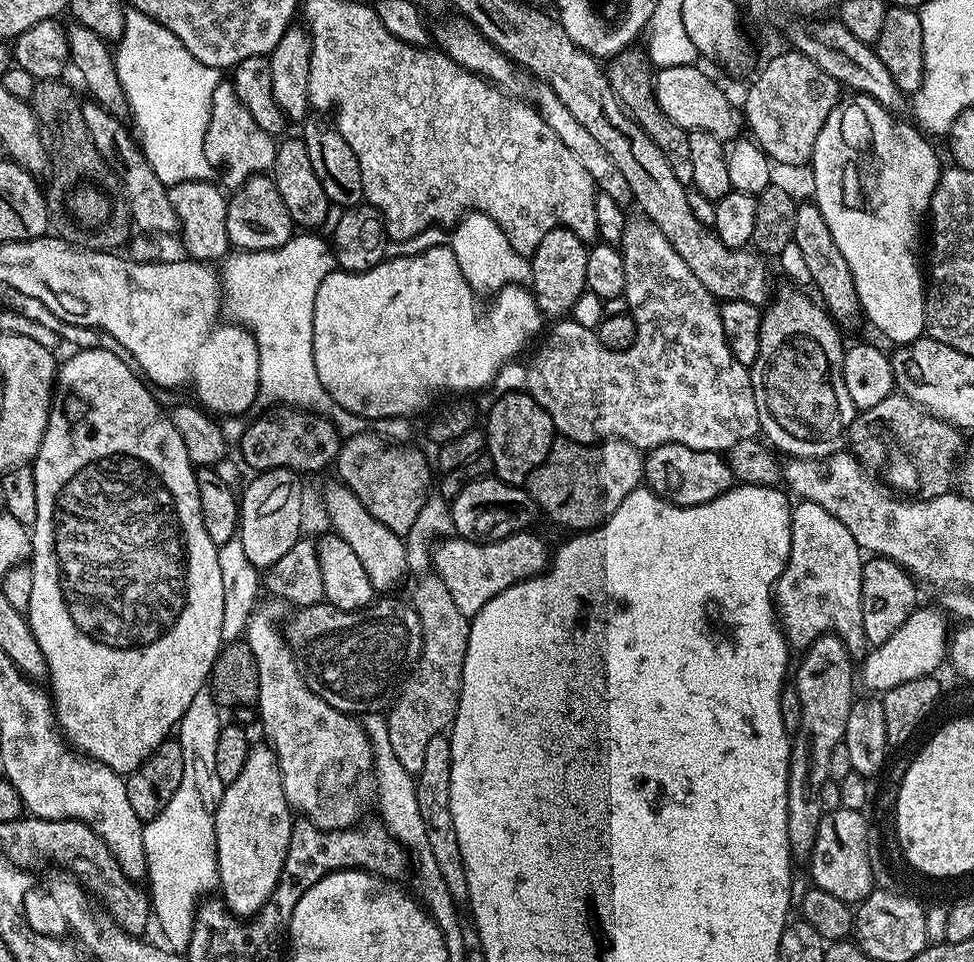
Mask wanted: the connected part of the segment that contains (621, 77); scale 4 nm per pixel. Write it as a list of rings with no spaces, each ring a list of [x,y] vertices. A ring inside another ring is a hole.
[[[622,51],[607,61],[606,71],[610,86],[616,92],[620,103],[642,126],[642,130],[646,130],[646,134],[650,134],[650,138],[654,138],[654,146],[658,146],[658,150],[662,150],[662,154],[666,154],[666,162],[670,162],[670,170],[674,170],[678,182],[682,182],[685,186],[691,185],[694,169],[690,158],[689,131],[675,124],[662,110],[662,106],[658,106],[653,65],[643,51],[632,51]]]

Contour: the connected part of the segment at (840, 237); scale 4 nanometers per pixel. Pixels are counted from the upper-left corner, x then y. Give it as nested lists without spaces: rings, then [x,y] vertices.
[[[852,94],[847,98],[842,98],[834,106],[834,110],[830,112],[830,118],[826,120],[822,126],[822,130],[818,132],[818,142],[814,142],[814,150],[812,151],[812,159],[810,161],[810,169],[812,168],[812,188],[816,191],[816,196],[814,196],[814,202],[822,210],[822,218],[826,218],[826,226],[830,226],[830,234],[834,234],[834,243],[838,245],[838,250],[842,250],[842,258],[846,258],[847,264],[850,266],[850,274],[854,274],[854,286],[858,290],[858,298],[860,299],[860,311],[862,313],[863,319],[869,320],[882,335],[888,340],[893,340],[893,345],[903,346],[906,344],[913,344],[915,340],[919,340],[921,336],[925,335],[926,332],[926,272],[920,269],[920,227],[925,227],[926,217],[929,215],[932,206],[932,195],[934,190],[938,186],[940,181],[940,174],[942,171],[942,163],[940,164],[940,156],[938,153],[932,149],[932,144],[927,135],[915,123],[909,122],[909,124],[903,124],[903,119],[897,118],[892,112],[884,108],[879,102],[868,95]]]

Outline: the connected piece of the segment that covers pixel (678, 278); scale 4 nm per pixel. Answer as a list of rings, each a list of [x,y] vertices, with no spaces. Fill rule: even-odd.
[[[635,215],[627,217],[626,230],[618,245],[626,266],[626,286],[624,287],[623,299],[628,304],[626,308],[629,315],[636,319],[634,346],[621,352],[615,352],[602,346],[602,342],[591,328],[575,322],[553,323],[556,325],[553,326],[552,333],[548,337],[545,335],[539,341],[541,344],[540,349],[536,352],[536,357],[530,362],[527,361],[528,387],[526,391],[529,396],[533,396],[539,402],[542,410],[546,410],[546,414],[550,414],[553,429],[565,440],[573,440],[579,444],[599,444],[605,440],[625,440],[641,450],[657,448],[663,444],[681,444],[703,452],[727,453],[728,449],[733,448],[739,440],[755,440],[761,435],[758,406],[754,402],[752,373],[742,362],[738,362],[738,358],[734,358],[734,354],[726,342],[726,334],[722,330],[720,304],[716,297],[710,294],[710,290],[706,290],[706,286],[702,286],[702,282],[698,282],[698,278],[694,278],[694,270],[690,270],[690,266],[686,266],[686,262],[678,254],[678,250],[674,250],[674,246],[670,246],[666,234],[662,234],[662,230],[658,230],[658,226],[654,226],[647,216]]]

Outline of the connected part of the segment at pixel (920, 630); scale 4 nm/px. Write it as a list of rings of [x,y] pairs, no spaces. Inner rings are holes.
[[[917,608],[886,640],[871,647],[862,664],[862,680],[870,688],[884,693],[903,682],[914,681],[916,678],[933,675],[938,672],[941,662],[945,661],[950,627],[946,624],[947,617],[939,610]]]

